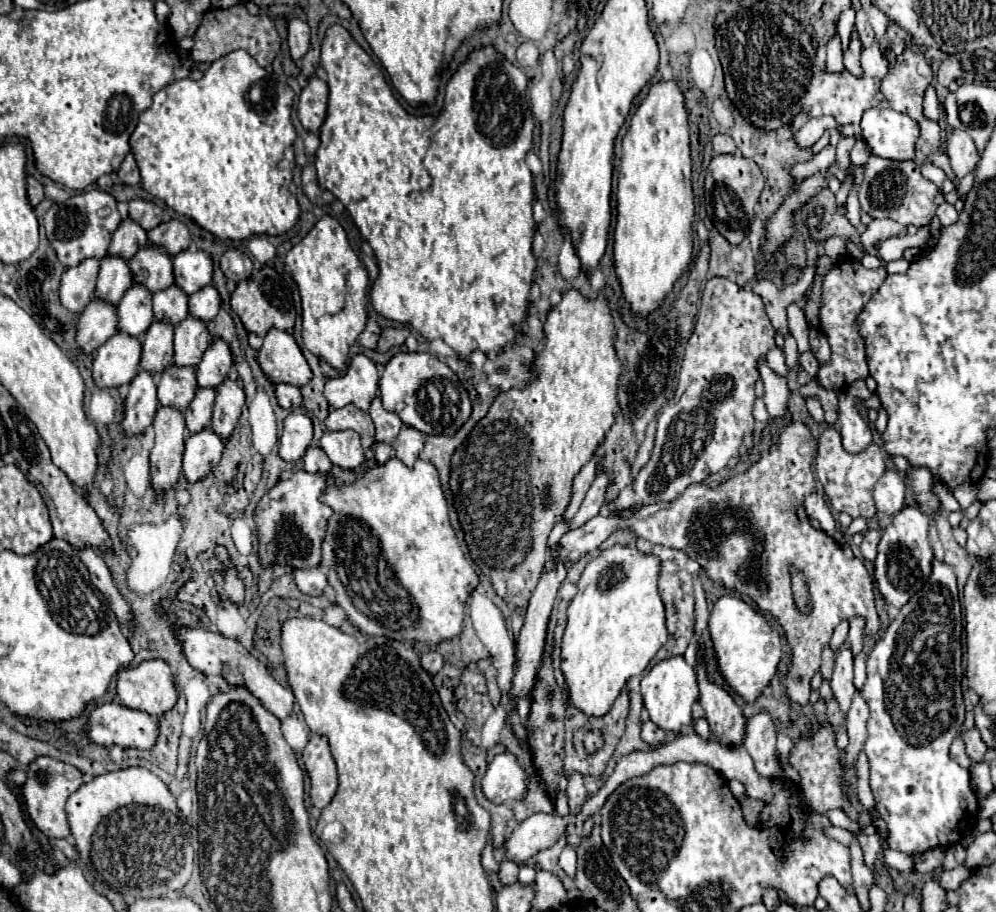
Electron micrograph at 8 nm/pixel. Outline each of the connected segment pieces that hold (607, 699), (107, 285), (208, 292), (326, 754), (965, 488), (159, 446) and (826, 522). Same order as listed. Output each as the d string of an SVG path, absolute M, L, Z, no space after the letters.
M615 544L603 550L595 560L591 560L577 586L579 592L567 608L567 628L561 644L561 670L569 686L571 704L581 712L591 716L603 716L619 696L621 688L631 676L643 674L657 650L667 642L665 626L665 604L661 602L657 590L657 578L661 570L661 560L655 554L643 554L635 546Z
M107 254L105 258L101 258L97 290L95 290L95 294L101 300L117 304L131 284L133 284L133 272L129 270L125 258L115 254Z
M209 284L189 296L189 314L195 318L201 318L203 322L213 320L219 312L219 306L221 306L221 298L213 284Z
M313 736L305 746L301 760L305 764L307 776L311 778L311 802L315 808L323 810L333 800L337 792L337 764L329 750L329 740L325 736Z
M963 484L954 490L953 495L965 510L977 500L977 489L973 485Z
M159 406L155 420L155 444L151 458L151 482L155 490L171 488L181 474L181 456L185 442L185 418L173 406Z
M809 494L805 498L805 512L809 518L817 518L821 524L821 530L825 530L829 536L833 536L837 532L835 518L831 516L831 510L821 494Z

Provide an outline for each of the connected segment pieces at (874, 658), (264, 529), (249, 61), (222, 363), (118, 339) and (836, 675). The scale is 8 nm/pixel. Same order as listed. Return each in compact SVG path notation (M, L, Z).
M933 562L933 572L929 576L929 584L925 584L915 596L911 596L911 600L899 610L899 616L889 624L889 630L885 632L885 636L875 644L875 648L871 650L869 658L867 658L867 680L863 686L863 698L869 704L869 720L867 720L867 742L865 742L865 752L869 758L869 766L871 766L871 790L875 796L875 808L881 814L881 818L887 824L889 830L889 848L905 852L905 854L917 854L917 852L925 852L937 846L951 846L957 844L963 836L967 836L975 824L977 824L977 796L971 790L971 782L969 782L969 770L961 768L957 762L951 760L949 756L949 746L951 742L959 736L963 720L965 720L965 702L963 702L963 692L961 692L961 678L963 678L963 668L961 668L961 632L963 632L963 624L961 624L961 608L959 608L959 596L957 596L957 584L955 584L955 574L951 570L951 566L941 564L941 562Z
M297 468L289 480L279 480L277 486L259 500L253 518L259 538L259 562L263 568L289 566L291 570L309 570L321 564L321 542L325 540L325 530L333 510L319 498L329 480L329 474L311 474Z
M235 50L219 60L215 60L203 74L203 78L199 82L193 82L189 78L179 80L171 86L167 86L165 90L159 90L153 96L153 104L141 114L139 124L135 128L135 132L131 134L131 152L135 154L137 166L141 170L141 184L143 188L161 198L167 206L171 206L173 210L189 216L191 220L195 220L199 226L203 226L205 230L209 230L211 234L215 234L217 238L225 240L243 240L249 238L253 234L271 234L271 236L279 236L285 234L287 230L291 230L297 220L299 220L299 204L297 198L291 192L291 182L293 182L293 170L295 170L295 154L293 154L293 142L297 138L295 128L291 124L291 102L293 102L293 90L289 84L277 80L269 70L261 68L245 50Z
M221 338L213 340L209 350L205 350L199 366L197 366L197 384L201 388L213 386L217 388L229 374L231 368L231 350L229 344Z
M115 332L97 352L93 360L93 378L99 388L119 388L129 384L139 372L141 342L125 332Z
M847 644L837 654L835 672L831 676L831 688L833 688L833 696L841 704L841 710L847 712L849 706L851 706L851 698L855 694L855 686L853 686L853 654L851 654L851 648Z

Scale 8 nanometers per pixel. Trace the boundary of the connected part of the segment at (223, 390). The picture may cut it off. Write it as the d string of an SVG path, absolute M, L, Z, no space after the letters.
M227 378L219 388L215 396L215 408L213 408L213 430L227 440L241 416L241 406L245 404L245 392L239 386L237 380Z

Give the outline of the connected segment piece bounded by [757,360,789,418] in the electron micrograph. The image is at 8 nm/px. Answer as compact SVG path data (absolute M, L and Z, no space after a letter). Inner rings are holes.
M761 360L759 362L759 374L761 374L761 380L765 384L765 404L767 404L767 412L773 416L773 418L779 418L785 414L785 408L787 408L787 396L789 396L789 390L787 390L787 380L785 376L777 374L775 370L771 370L767 366L767 360Z

